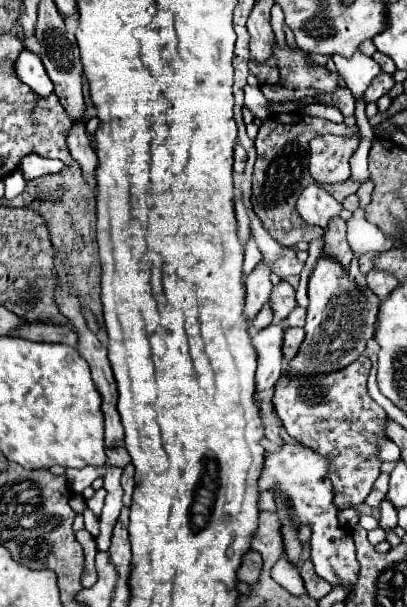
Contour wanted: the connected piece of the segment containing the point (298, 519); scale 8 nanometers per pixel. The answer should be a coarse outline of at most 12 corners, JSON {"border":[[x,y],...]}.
{"border":[[287,443],[265,459],[297,527],[311,527],[315,573],[353,591],[353,531],[333,505],[327,457]]}

